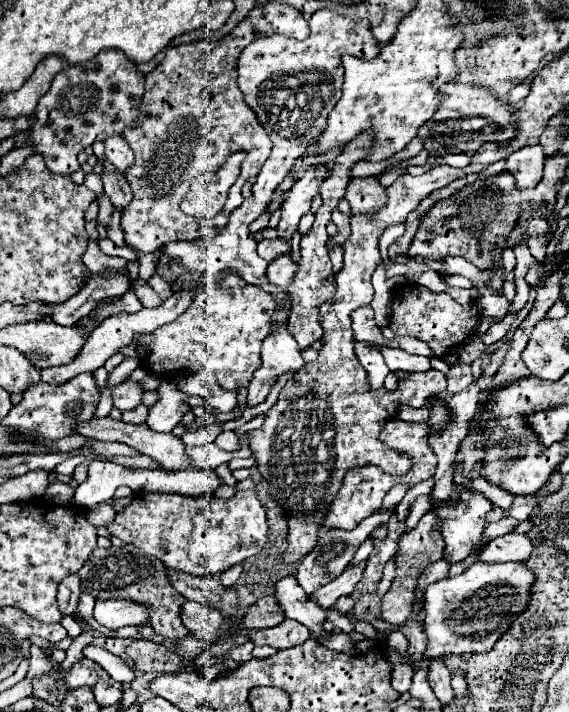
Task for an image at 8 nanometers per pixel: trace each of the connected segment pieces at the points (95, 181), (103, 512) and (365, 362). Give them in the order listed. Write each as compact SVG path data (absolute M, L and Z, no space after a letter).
M88 173L88 175L86 175L86 181L84 181L84 185L86 185L90 191L94 191L98 197L102 197L102 195L104 195L102 179L100 179L96 173Z
M108 501L108 503L100 503L100 505L92 505L86 509L86 519L92 523L92 525L108 525L112 519L114 519L116 511L114 511L114 505Z
M356 343L356 355L358 355L358 361L362 363L362 367L368 373L370 387L372 389L380 389L384 385L386 375L390 373L390 369L384 363L382 353L378 349L370 347L368 343Z

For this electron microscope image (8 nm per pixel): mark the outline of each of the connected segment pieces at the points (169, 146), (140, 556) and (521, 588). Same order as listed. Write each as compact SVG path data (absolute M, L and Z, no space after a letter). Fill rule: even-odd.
M256 5L230 35L218 41L168 47L164 61L146 75L140 125L128 129L124 135L136 155L134 165L126 173L134 197L126 211L122 211L122 231L128 247L140 253L154 253L170 241L214 237L228 221L228 213L242 203L240 189L248 179L258 175L260 165L264 165L270 155L272 141L236 85L236 61L246 45L276 33L304 39L308 37L308 23L302 13L290 5ZM236 149L248 151L248 157L244 159L238 183L232 187L228 207L212 219L212 227L200 227L200 219L180 211L186 183L200 173L214 173L216 167L224 163L224 157Z
M122 545L122 547L96 547L84 567L78 571L80 575L80 589L94 599L128 599L136 601L148 607L150 613L150 625L154 627L156 635L162 635L166 639L178 639L188 635L188 629L180 621L180 609L184 603L184 597L176 593L172 587L172 581L166 573L166 565L158 561L156 557L148 557L144 551L140 551L134 545Z
M478 561L456 577L446 577L428 585L424 595L424 631L428 635L428 647L424 657L432 657L432 653L472 655L490 651L494 641L514 621L514 615L526 609L532 581L534 573L524 563Z

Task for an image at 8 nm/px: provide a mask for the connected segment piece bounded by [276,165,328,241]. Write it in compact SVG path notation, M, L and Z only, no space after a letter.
M326 165L310 167L288 191L288 199L280 207L280 223L276 227L278 237L290 241L292 235L298 231L298 221L304 213L310 211L310 201L318 193L324 177L328 177Z

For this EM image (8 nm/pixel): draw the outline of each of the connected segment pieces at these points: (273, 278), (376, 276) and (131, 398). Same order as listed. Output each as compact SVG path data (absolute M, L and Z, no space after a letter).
M290 253L278 255L274 261L268 263L268 267L266 267L266 279L272 285L280 287L280 289L288 289L290 283L294 281L294 275L296 275L298 267L300 267L300 263L292 261Z
M380 265L373 274L371 283L374 288L374 297L370 305L374 310L374 320L380 329L389 325L390 304L392 290L386 283L384 265Z
M124 381L112 387L112 401L114 401L114 407L120 411L134 409L142 401L142 389L134 381Z

